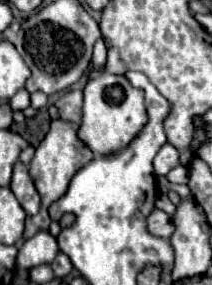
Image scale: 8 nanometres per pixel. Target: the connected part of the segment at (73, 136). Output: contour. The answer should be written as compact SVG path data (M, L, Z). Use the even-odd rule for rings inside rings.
M53 119L49 133L45 135L45 139L35 149L35 155L33 155L31 163L29 163L29 175L33 177L35 187L39 191L39 195L41 195L41 209L39 209L37 215L27 217L27 223L25 223L25 239L29 239L31 235L35 235L37 231L47 231L49 229L49 223L51 223L49 205L53 201L57 201L67 191L67 185L69 185L71 177L81 167L85 167L89 161L93 161L93 153L77 139L77 127L79 127L77 123L63 121L63 119Z

